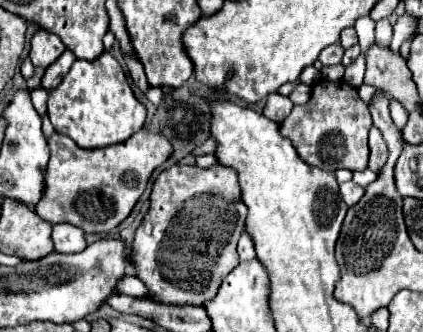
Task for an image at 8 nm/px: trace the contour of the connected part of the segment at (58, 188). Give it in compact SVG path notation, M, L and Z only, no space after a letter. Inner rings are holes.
M140 129L124 143L102 149L80 149L70 137L60 133L54 133L48 139L48 145L50 163L44 199L34 211L50 225L70 223L84 233L108 233L118 227L144 193L152 171L174 153L174 147L166 137L146 129Z

